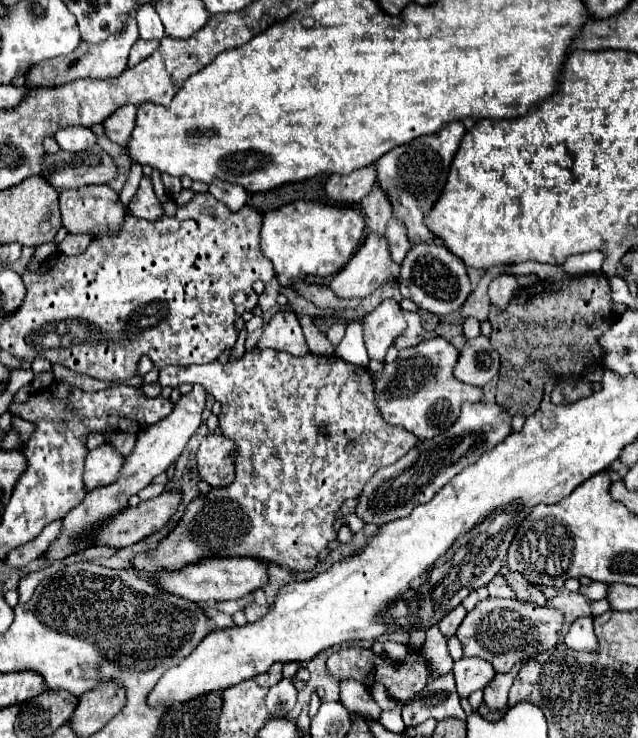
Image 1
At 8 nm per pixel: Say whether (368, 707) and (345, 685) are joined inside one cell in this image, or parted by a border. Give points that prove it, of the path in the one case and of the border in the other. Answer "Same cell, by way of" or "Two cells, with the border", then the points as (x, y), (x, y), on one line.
Same cell, by way of (350, 694)

